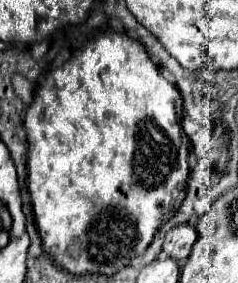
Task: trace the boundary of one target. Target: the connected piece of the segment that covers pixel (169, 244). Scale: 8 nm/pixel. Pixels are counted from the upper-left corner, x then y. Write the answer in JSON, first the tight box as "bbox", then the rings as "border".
{"bbox":[162,223,198,263],"border":[[[186,223],[184,225],[176,225],[174,229],[170,229],[166,233],[166,239],[164,239],[164,245],[162,245],[162,253],[182,263],[190,255],[196,237],[198,237],[198,233],[196,233],[194,227],[186,225]]]}

